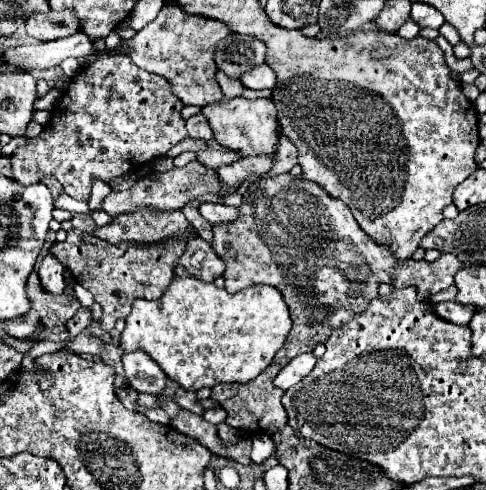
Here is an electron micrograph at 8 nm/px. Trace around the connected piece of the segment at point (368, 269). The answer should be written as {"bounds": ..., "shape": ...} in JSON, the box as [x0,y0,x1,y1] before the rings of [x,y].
{"bounds":[212,136,464,432],"shape":[[[286,136],[280,138],[280,152],[276,156],[274,166],[266,174],[266,177],[276,176],[276,178],[260,178],[260,182],[252,184],[252,188],[244,196],[244,204],[240,206],[240,220],[236,220],[236,224],[214,226],[214,242],[212,242],[216,254],[226,262],[224,280],[228,292],[238,292],[252,284],[270,284],[282,292],[282,298],[290,308],[290,318],[292,318],[292,330],[286,338],[286,344],[258,378],[246,384],[218,384],[216,388],[212,388],[212,398],[218,400],[228,412],[226,424],[244,432],[248,432],[248,416],[256,416],[252,418],[256,432],[270,432],[272,428],[280,430],[288,424],[286,410],[280,402],[284,392],[280,388],[272,388],[272,380],[294,356],[302,352],[312,352],[316,344],[326,342],[326,338],[334,328],[338,328],[342,322],[350,320],[352,316],[360,314],[364,306],[378,294],[380,282],[390,284],[394,288],[414,286],[418,292],[418,300],[428,300],[430,294],[450,288],[454,284],[454,274],[460,268],[464,268],[464,264],[452,254],[442,254],[434,262],[426,262],[426,260],[416,262],[412,258],[398,262],[396,256],[386,246],[380,246],[374,240],[370,240],[370,236],[356,224],[350,208],[344,202],[328,196],[324,190],[318,188],[318,184],[284,174],[298,164],[297,148],[292,146],[290,140],[286,140]]]}

